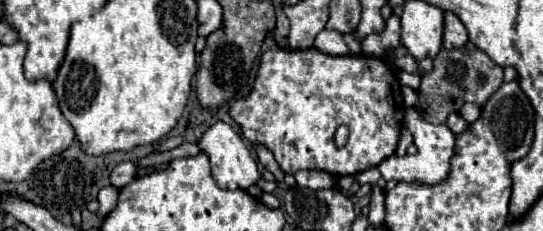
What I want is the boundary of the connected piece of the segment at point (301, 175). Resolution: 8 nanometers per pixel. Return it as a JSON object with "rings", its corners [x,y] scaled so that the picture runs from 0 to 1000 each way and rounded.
{"rings":[[[554,732],[543,749],[543,775],[554,810],[569,810],[569,818],[624,818],[617,775],[599,749],[599,740],[584,740],[584,732]]]}

